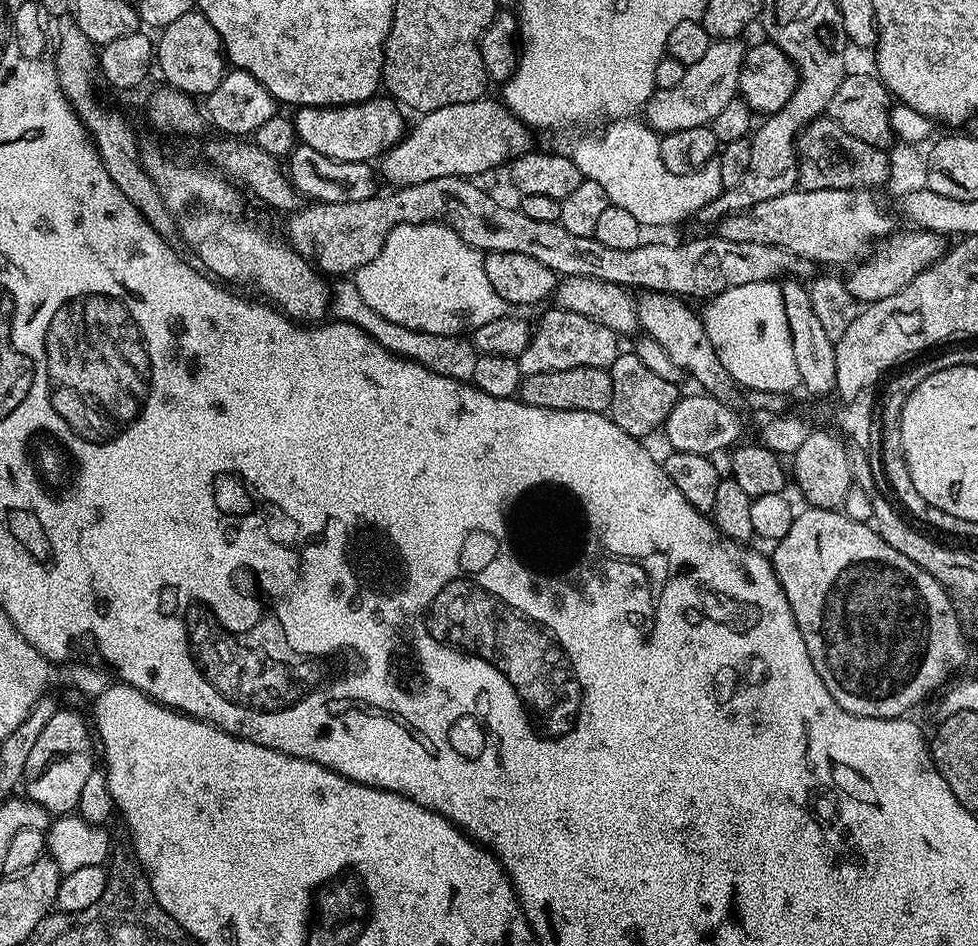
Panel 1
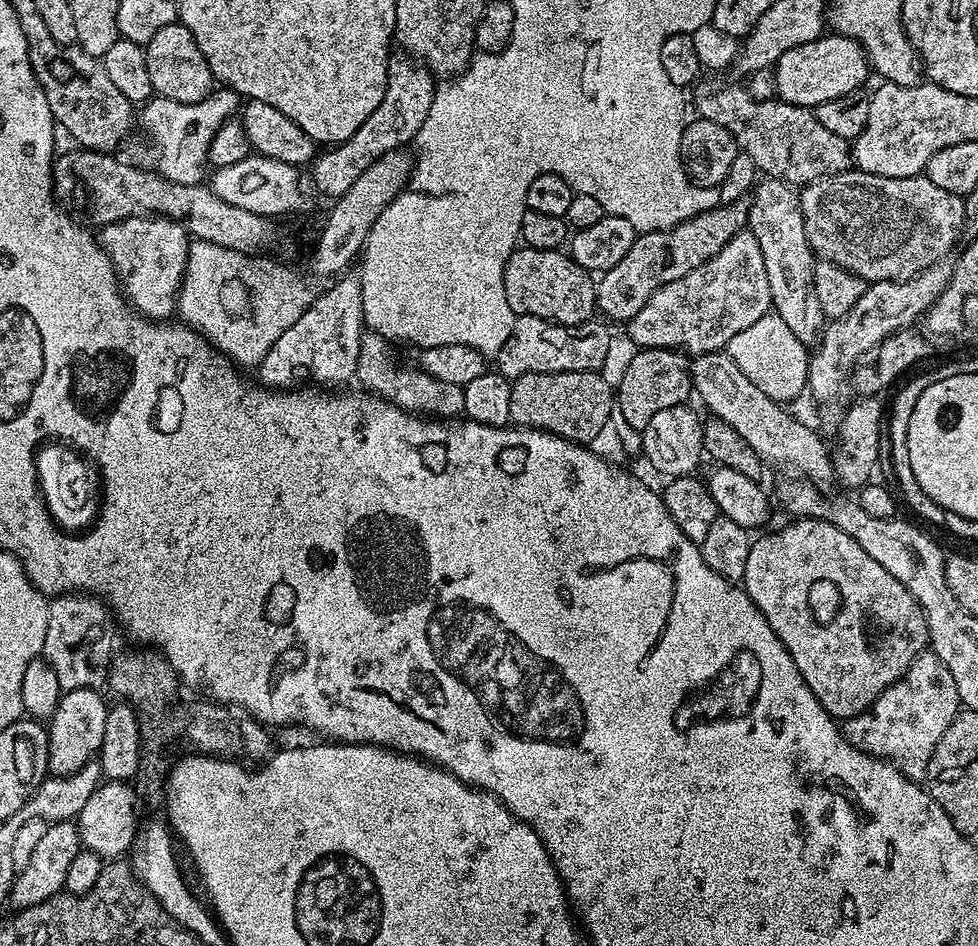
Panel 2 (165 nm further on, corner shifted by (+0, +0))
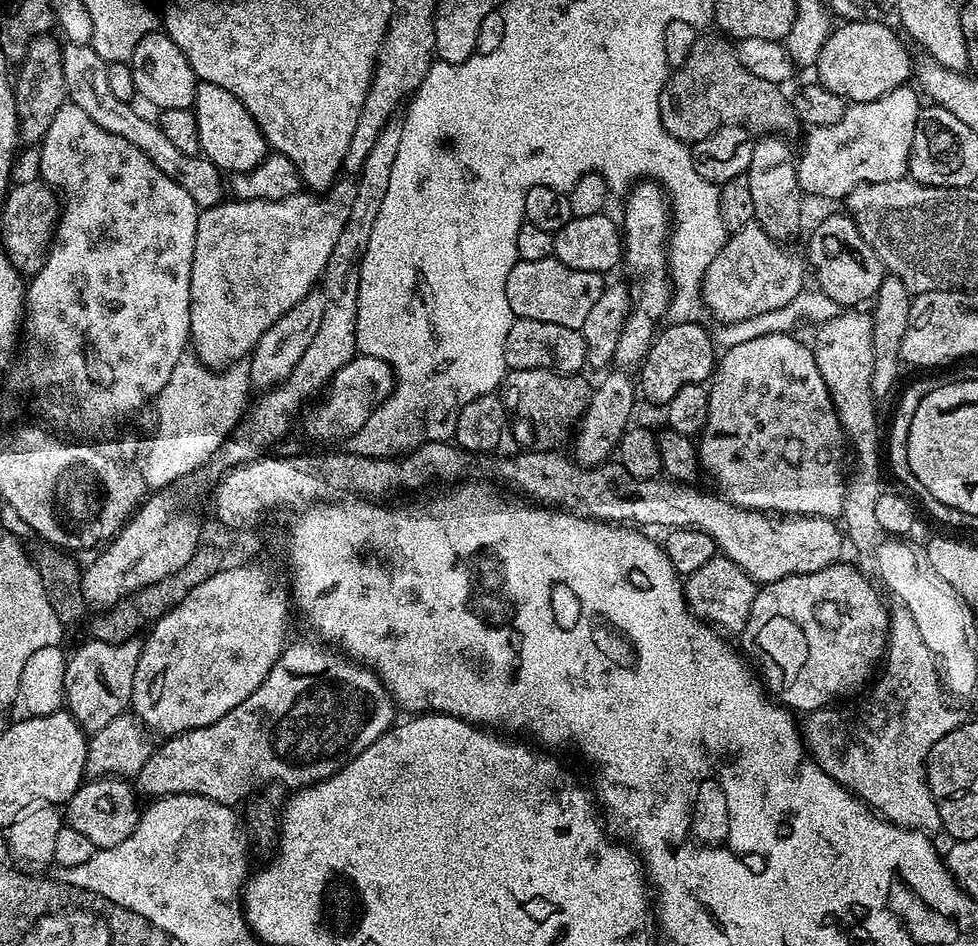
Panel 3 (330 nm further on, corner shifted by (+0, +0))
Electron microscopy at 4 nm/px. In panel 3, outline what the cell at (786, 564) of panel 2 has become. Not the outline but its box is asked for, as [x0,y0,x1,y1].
[742,562,890,714]

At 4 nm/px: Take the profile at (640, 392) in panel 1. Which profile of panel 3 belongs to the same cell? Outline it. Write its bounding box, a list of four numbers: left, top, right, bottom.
[638,322,718,406]

